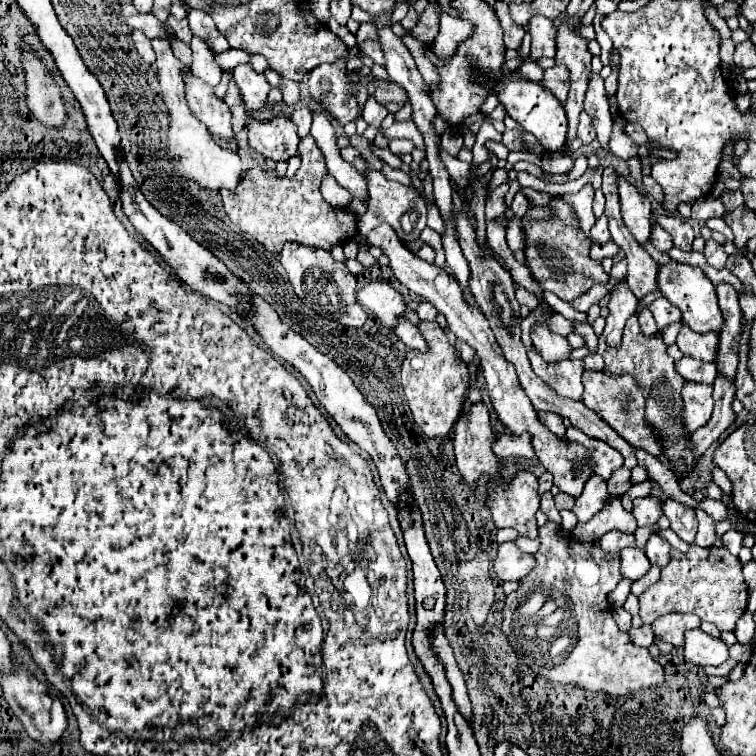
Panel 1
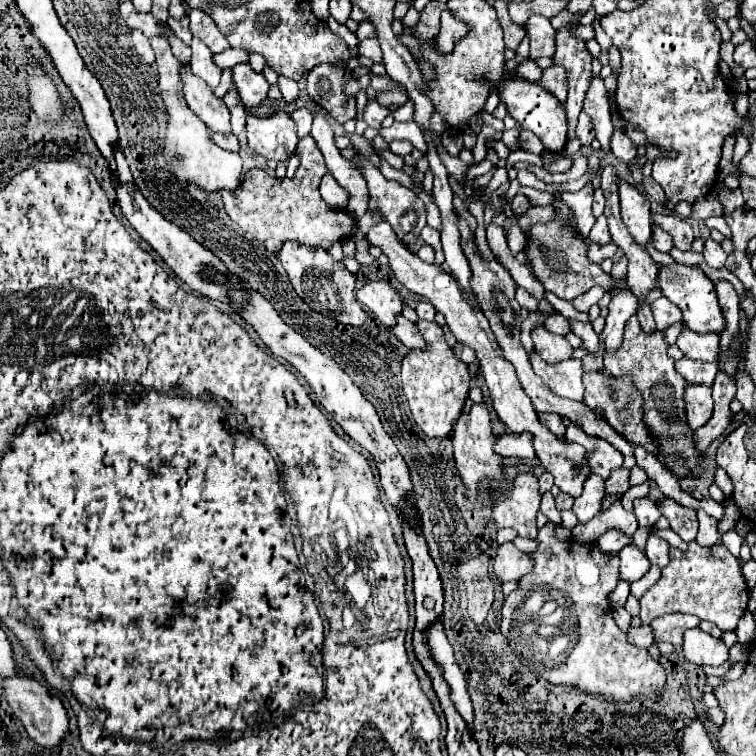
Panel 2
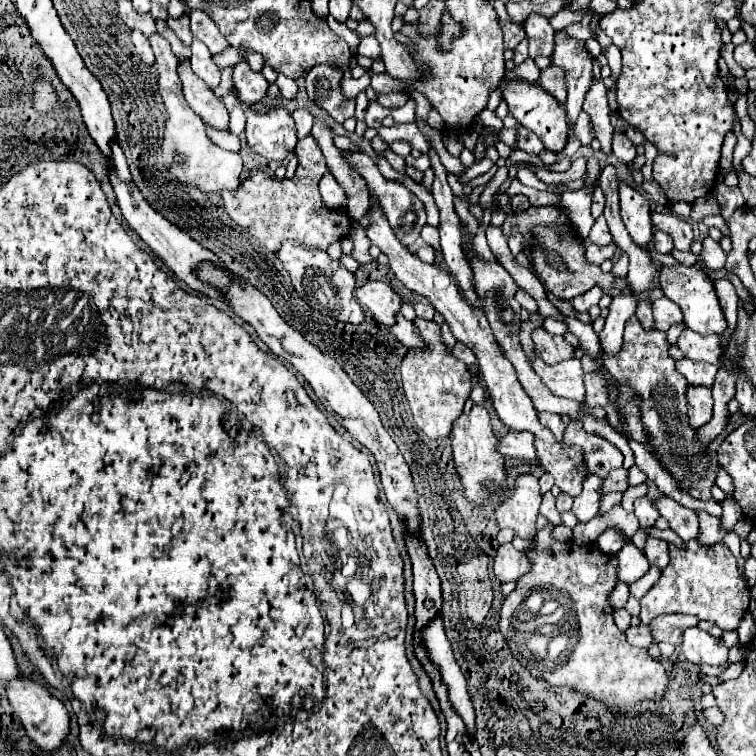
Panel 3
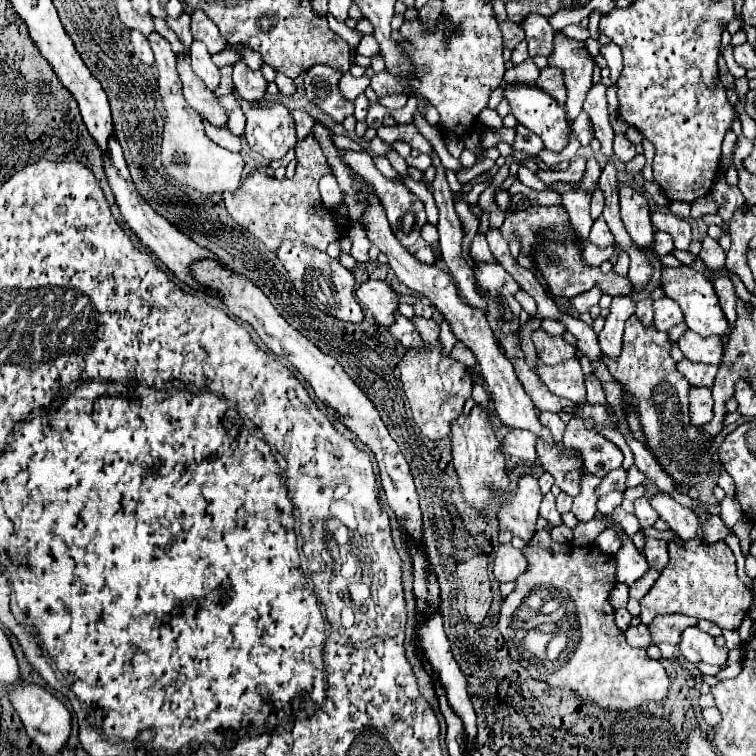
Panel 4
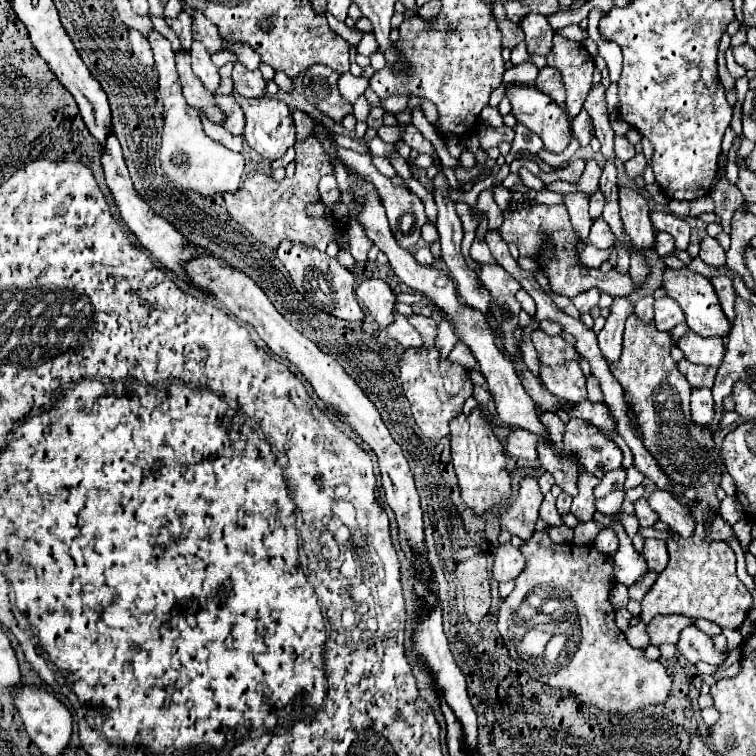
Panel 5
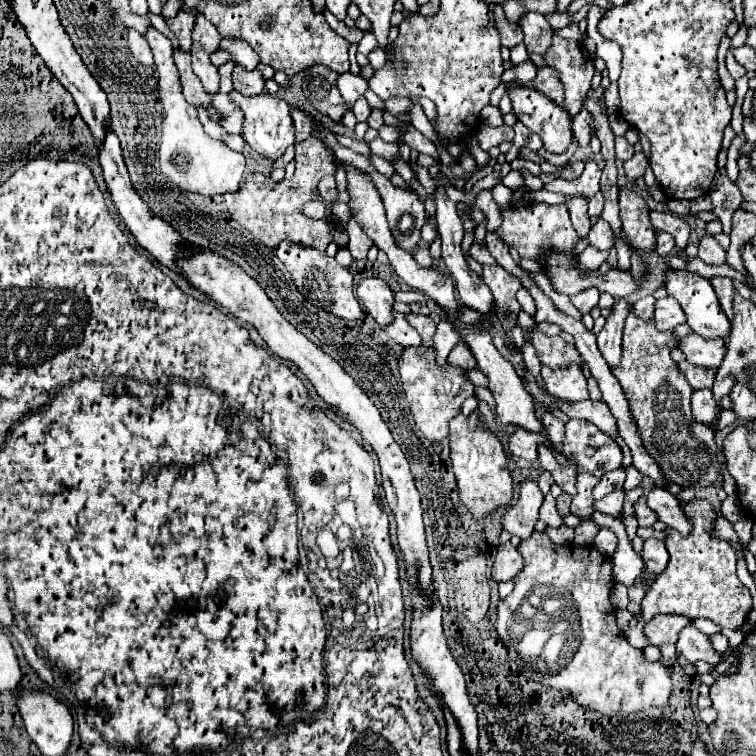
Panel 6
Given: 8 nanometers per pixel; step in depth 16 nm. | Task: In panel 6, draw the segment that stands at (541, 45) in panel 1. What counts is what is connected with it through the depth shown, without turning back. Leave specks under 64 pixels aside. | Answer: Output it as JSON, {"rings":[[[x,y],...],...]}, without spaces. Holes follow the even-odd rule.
{"rings":[[[528,12],[520,18],[518,26],[524,32],[524,44],[530,54],[544,54],[552,46],[552,28],[542,14]]]}

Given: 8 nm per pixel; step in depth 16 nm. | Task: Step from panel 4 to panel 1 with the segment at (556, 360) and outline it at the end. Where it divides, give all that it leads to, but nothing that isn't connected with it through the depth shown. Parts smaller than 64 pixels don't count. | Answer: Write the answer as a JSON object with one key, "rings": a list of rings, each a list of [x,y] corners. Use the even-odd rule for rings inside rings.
{"rings":[[[536,322],[530,330],[530,336],[532,336],[534,348],[538,350],[538,354],[544,360],[550,362],[550,360],[562,360],[562,358],[570,356],[572,346],[568,344],[568,340],[564,336],[552,332],[546,322]]]}

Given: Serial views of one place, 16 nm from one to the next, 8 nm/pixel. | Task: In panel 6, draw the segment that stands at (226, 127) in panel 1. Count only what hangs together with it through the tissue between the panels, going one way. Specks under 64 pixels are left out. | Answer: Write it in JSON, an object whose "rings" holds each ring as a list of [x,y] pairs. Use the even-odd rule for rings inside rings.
{"rings":[[[176,50],[174,52],[174,60],[178,66],[178,74],[180,74],[180,82],[182,82],[182,90],[184,90],[184,98],[188,104],[192,104],[194,108],[206,108],[208,116],[214,122],[220,122],[220,114],[212,108],[212,96],[208,96],[208,92],[204,92],[204,86],[200,84],[198,76],[192,72],[190,66],[190,54]]]}

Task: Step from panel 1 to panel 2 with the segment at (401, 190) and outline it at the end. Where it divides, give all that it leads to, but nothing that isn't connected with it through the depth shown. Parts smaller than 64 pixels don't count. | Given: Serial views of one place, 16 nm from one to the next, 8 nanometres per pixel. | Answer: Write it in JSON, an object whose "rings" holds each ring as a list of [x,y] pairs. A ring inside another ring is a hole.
{"rings":[[[358,156],[358,158],[360,158],[360,162],[364,164],[362,176],[364,176],[366,182],[368,182],[370,197],[367,212],[357,221],[358,228],[366,235],[373,225],[377,223],[373,214],[378,212],[378,214],[392,226],[392,230],[396,232],[396,236],[398,236],[406,246],[410,246],[412,242],[418,240],[422,228],[426,226],[426,206],[424,206],[424,202],[416,196],[414,190],[410,190],[410,188],[406,188],[406,186],[402,186],[402,184],[398,184],[398,182],[386,180],[386,178],[380,174],[380,170],[370,164],[368,158],[364,158],[364,156]]]}

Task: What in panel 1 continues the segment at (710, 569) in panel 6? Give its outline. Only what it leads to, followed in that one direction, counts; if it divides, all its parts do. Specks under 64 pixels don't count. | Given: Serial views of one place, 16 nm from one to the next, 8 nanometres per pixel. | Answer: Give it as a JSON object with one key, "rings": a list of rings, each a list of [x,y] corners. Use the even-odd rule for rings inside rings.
{"rings":[[[690,544],[686,554],[672,552],[670,562],[662,568],[660,580],[640,594],[640,618],[652,624],[656,618],[670,612],[690,612],[704,622],[716,624],[718,630],[734,630],[736,620],[744,614],[748,602],[748,588],[742,578],[742,564],[724,546],[698,548]]]}

